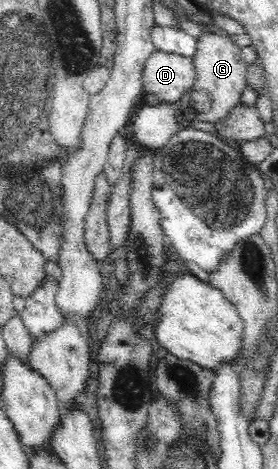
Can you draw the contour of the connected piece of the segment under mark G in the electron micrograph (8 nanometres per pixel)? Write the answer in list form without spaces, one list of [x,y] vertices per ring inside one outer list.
[[[208,31],[196,38],[196,51],[190,57],[194,64],[195,81],[192,89],[185,91],[176,104],[186,121],[220,122],[241,103],[242,89],[247,86],[245,76],[250,66],[242,59],[241,49],[229,34],[222,36]]]

